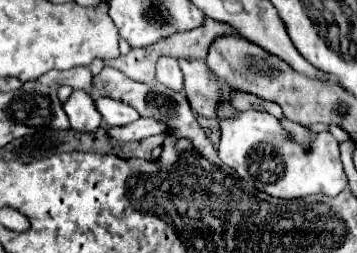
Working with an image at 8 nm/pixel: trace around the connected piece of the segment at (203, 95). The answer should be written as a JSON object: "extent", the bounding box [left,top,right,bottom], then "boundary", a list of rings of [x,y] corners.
{"extent":[179,58,221,118],"boundary":[[[179,58],[179,68],[185,74],[185,94],[191,110],[203,118],[219,118],[221,88],[205,60]]]}

